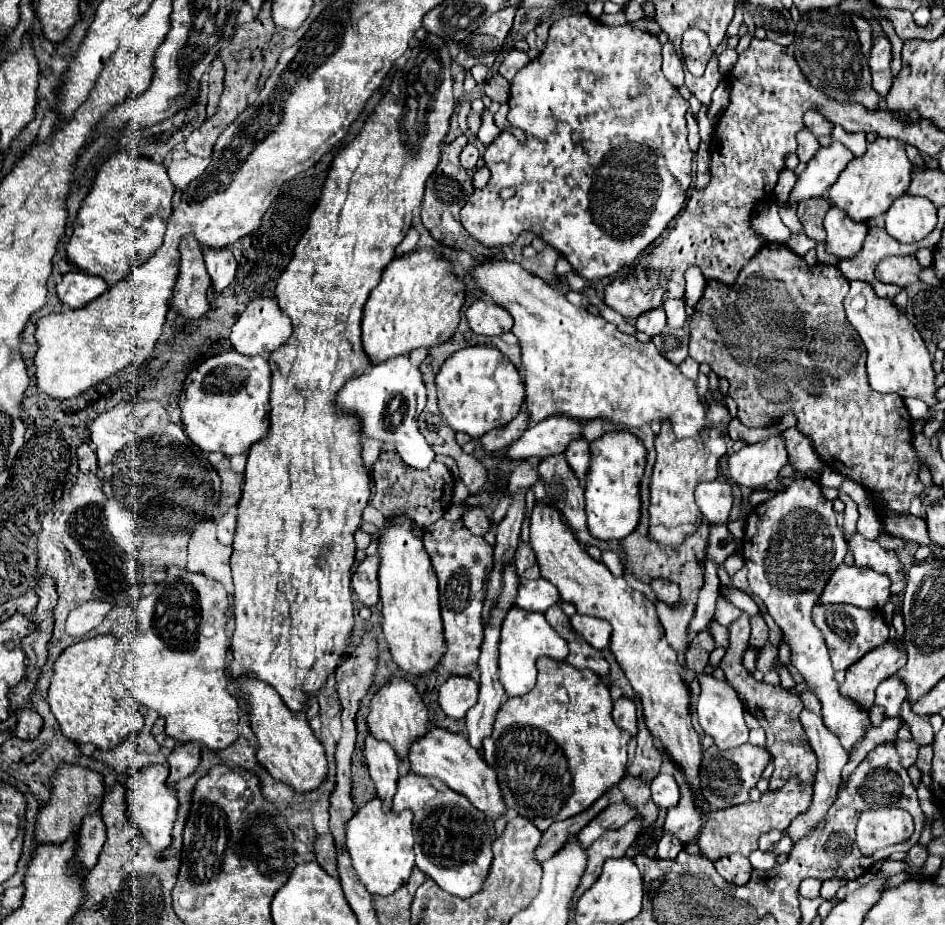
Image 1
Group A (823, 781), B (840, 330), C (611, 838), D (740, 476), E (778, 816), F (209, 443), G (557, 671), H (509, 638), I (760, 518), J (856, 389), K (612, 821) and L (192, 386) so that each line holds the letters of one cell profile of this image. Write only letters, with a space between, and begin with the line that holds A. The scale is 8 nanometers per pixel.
A
B J
C
D
E
F L
G
H
I
K

